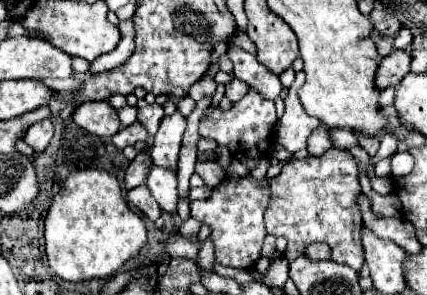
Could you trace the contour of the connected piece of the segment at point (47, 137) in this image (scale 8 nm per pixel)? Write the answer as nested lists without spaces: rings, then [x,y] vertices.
[[[45,118],[45,120],[37,122],[37,124],[27,132],[25,142],[27,142],[31,148],[35,148],[35,152],[43,152],[43,150],[47,148],[47,144],[51,142],[51,138],[53,138],[53,124],[51,124],[49,118]]]

